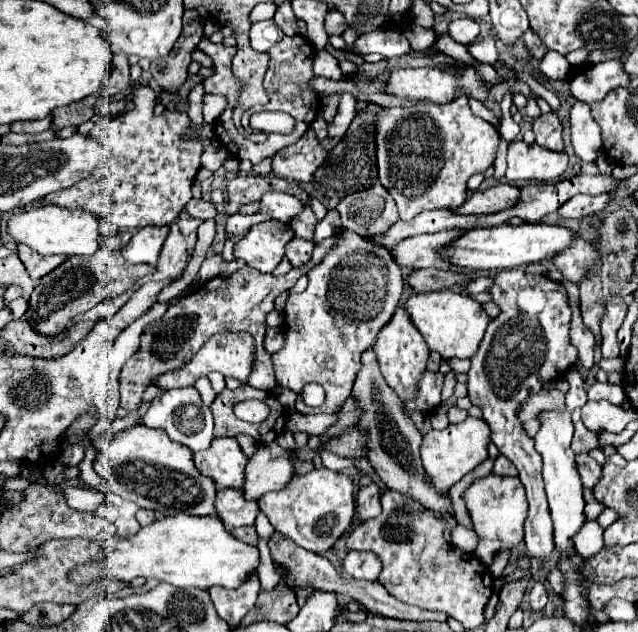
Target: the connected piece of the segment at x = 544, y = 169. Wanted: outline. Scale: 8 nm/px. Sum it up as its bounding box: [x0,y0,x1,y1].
[506,140,568,182]

